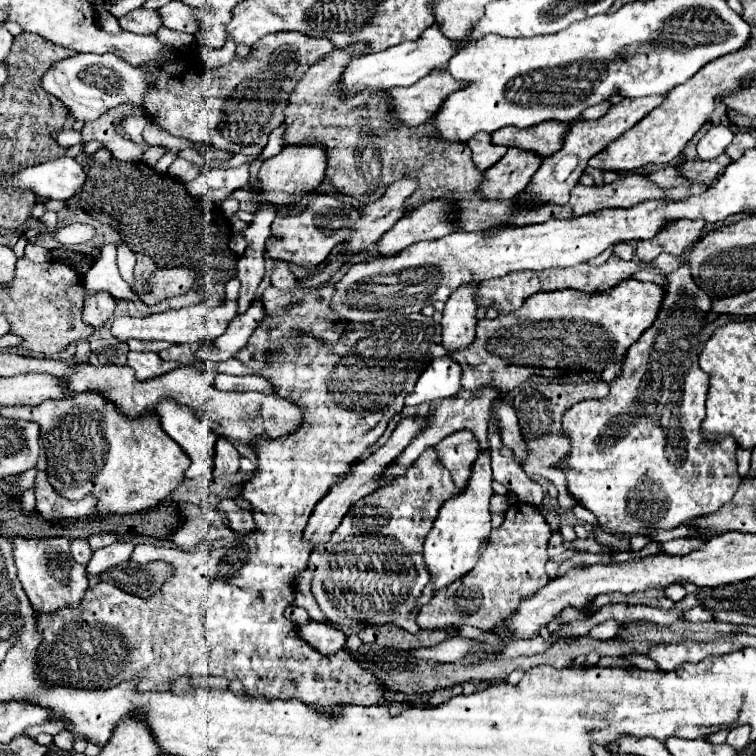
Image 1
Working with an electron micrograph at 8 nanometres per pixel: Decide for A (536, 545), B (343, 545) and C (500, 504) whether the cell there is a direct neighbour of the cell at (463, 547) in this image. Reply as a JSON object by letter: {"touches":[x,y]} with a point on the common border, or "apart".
{"A":{"touches":[472,569]},"B":{"touches":[429,532]},"C":{"touches":[488,504]}}

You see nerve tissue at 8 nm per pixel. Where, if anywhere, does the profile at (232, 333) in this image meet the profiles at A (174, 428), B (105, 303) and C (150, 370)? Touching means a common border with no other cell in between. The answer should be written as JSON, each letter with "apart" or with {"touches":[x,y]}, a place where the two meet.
{"A":"apart","B":"apart","C":"apart"}

